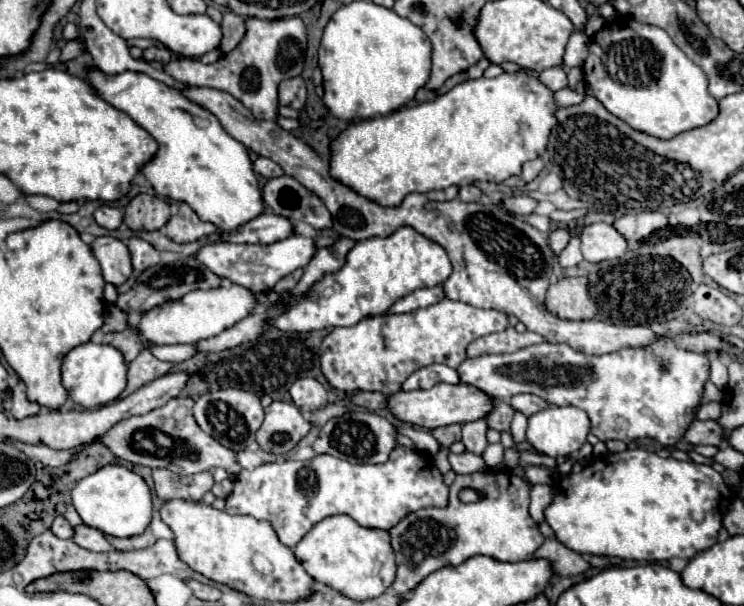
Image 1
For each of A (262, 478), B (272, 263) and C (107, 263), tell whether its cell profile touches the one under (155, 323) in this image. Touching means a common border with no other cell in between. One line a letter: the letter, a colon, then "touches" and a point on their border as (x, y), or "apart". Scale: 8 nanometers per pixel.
A: apart
B: touches (244, 287)
C: apart

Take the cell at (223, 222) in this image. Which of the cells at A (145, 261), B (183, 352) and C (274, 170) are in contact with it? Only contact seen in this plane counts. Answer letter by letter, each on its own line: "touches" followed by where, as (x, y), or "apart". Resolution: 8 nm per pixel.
A: apart
B: apart
C: touches (255, 171)

